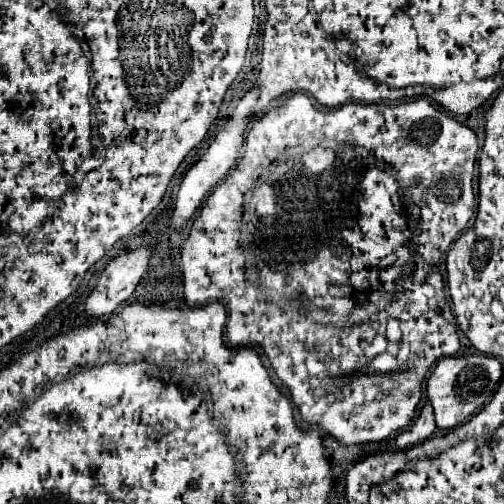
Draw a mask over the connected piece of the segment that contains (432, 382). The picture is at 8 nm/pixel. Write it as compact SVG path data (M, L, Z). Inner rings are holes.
M472 354L472 356L452 356L442 358L426 382L426 396L434 408L434 420L440 430L450 430L474 416L484 404L490 402L496 382L502 376L502 364L494 356Z

